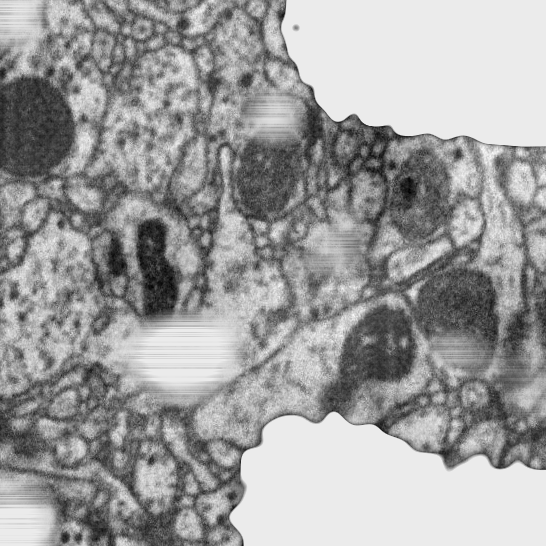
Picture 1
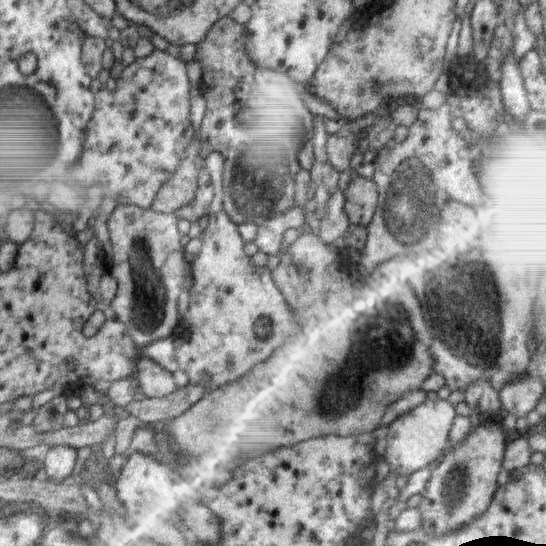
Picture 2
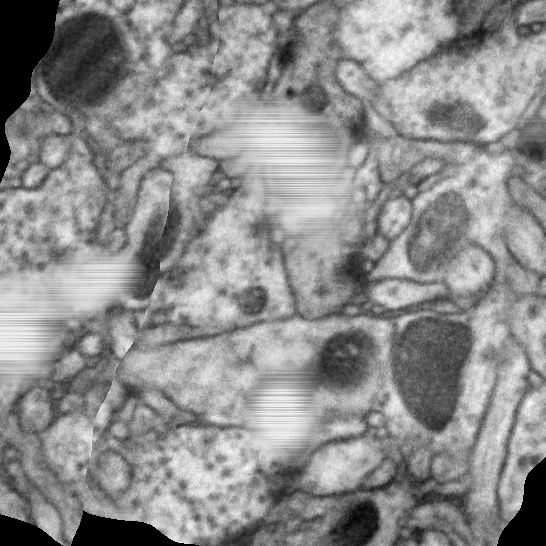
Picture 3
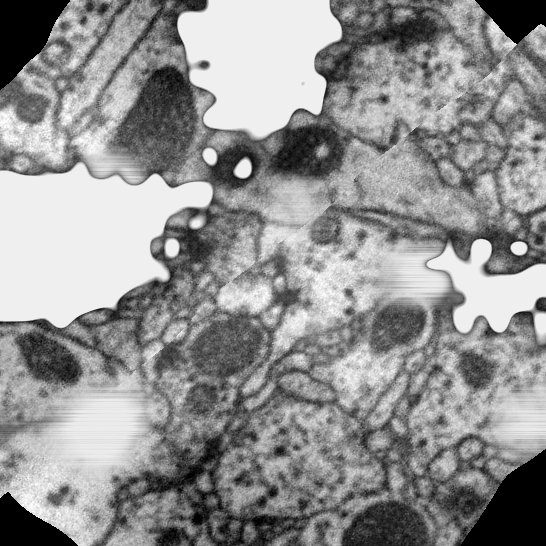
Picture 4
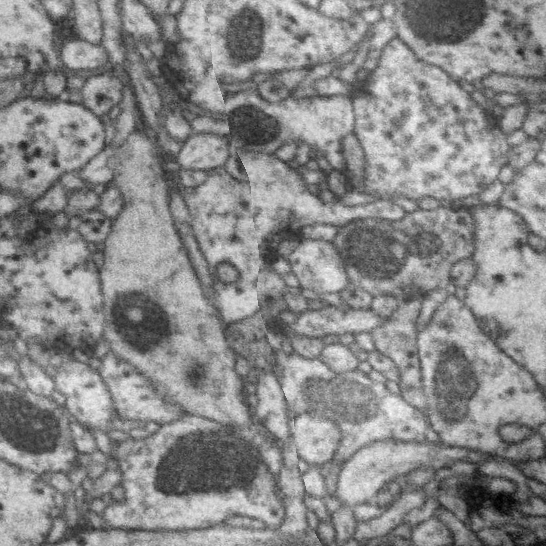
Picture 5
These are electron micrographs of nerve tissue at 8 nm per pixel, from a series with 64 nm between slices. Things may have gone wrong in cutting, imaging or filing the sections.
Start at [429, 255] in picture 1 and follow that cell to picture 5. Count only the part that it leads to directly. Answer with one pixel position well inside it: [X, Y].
[271, 410]

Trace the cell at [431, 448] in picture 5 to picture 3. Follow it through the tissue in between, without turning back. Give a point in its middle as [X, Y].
[526, 240]

